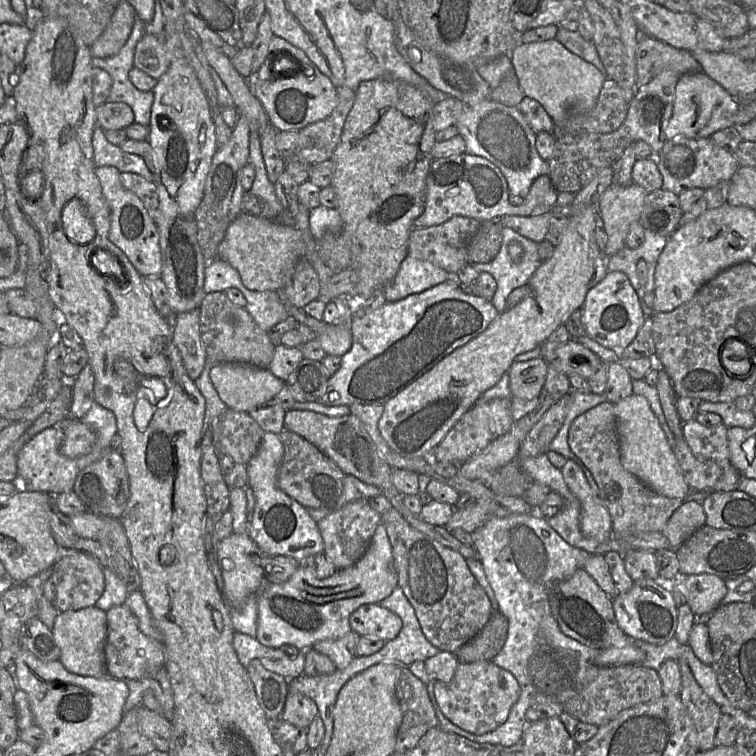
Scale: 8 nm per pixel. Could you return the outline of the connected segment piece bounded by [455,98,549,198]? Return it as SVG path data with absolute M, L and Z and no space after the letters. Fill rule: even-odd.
M491 98L476 105L462 104L455 125L465 140L466 153L493 163L504 175L509 194L526 197L533 181L548 174L549 163L541 158L536 149L537 134L516 106L506 106Z

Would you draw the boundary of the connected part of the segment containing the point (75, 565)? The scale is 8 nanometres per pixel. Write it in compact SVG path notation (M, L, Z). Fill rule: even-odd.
M77 550L62 551L50 578L55 587L53 603L60 612L96 606L105 588L104 569Z

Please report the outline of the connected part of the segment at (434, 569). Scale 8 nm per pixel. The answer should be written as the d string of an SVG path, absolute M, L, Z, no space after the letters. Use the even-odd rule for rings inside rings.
M394 507L381 514L381 525L385 527L391 543L398 587L402 589L414 608L424 636L440 651L456 652L480 632L492 614L492 605L486 592L479 585L468 568L466 559L460 553L413 528Z

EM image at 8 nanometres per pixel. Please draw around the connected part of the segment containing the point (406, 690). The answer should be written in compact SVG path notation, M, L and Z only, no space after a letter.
M400 666L396 696L403 718L397 731L395 753L403 753L414 748L429 729L439 726L439 721L426 686L407 666Z

